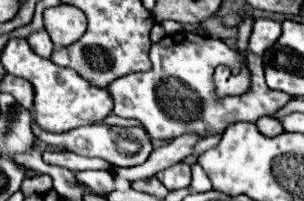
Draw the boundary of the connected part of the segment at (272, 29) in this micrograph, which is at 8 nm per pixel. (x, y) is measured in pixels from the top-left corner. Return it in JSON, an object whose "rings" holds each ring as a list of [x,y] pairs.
{"rings":[[[256,19],[254,27],[252,27],[252,35],[250,35],[250,43],[248,49],[256,55],[264,55],[280,37],[280,23],[272,21],[272,19]]]}

